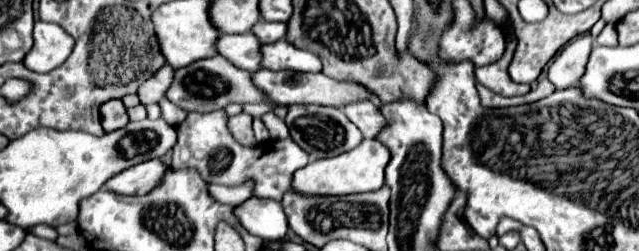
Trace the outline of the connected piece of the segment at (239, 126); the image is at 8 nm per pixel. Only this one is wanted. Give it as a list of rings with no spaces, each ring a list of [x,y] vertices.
[[[239,113],[239,115],[235,115],[235,117],[229,119],[229,129],[231,129],[233,137],[235,137],[241,145],[257,145],[255,137],[253,137],[251,121],[253,121],[253,117],[247,115],[247,113]]]

